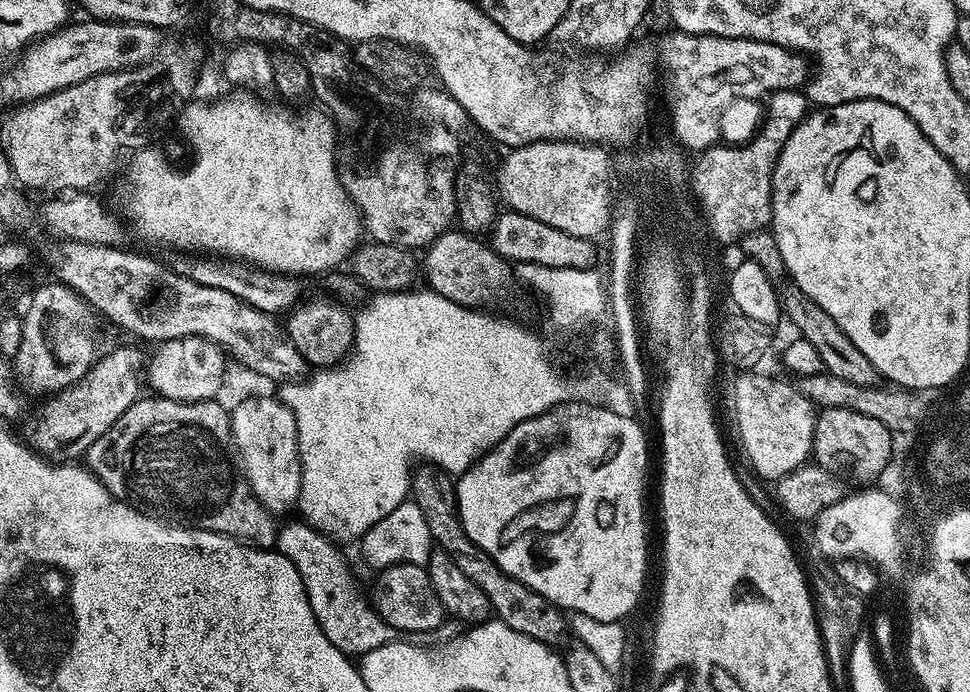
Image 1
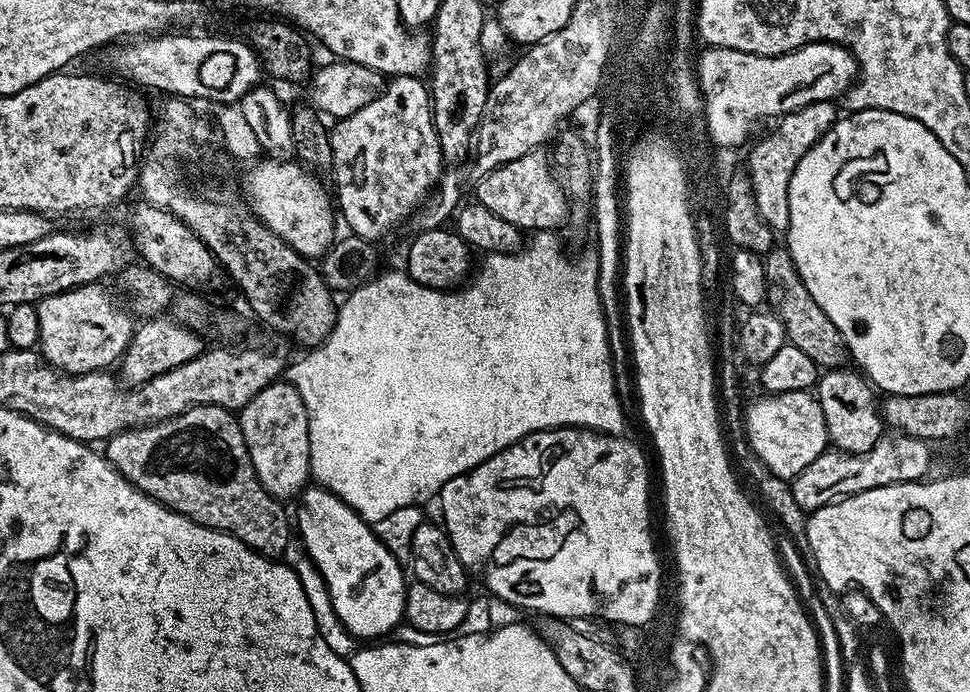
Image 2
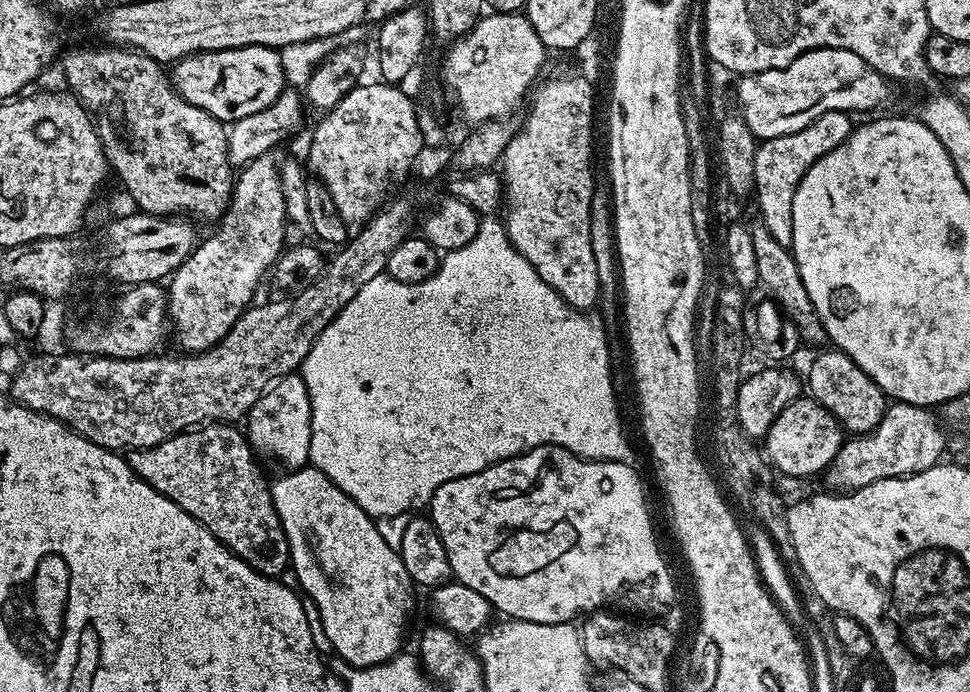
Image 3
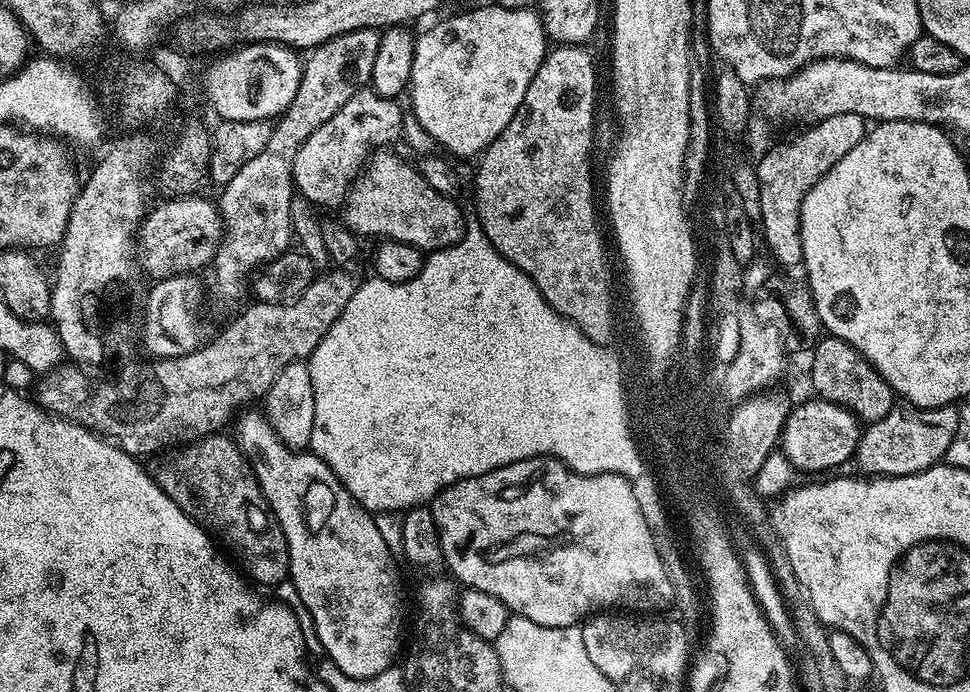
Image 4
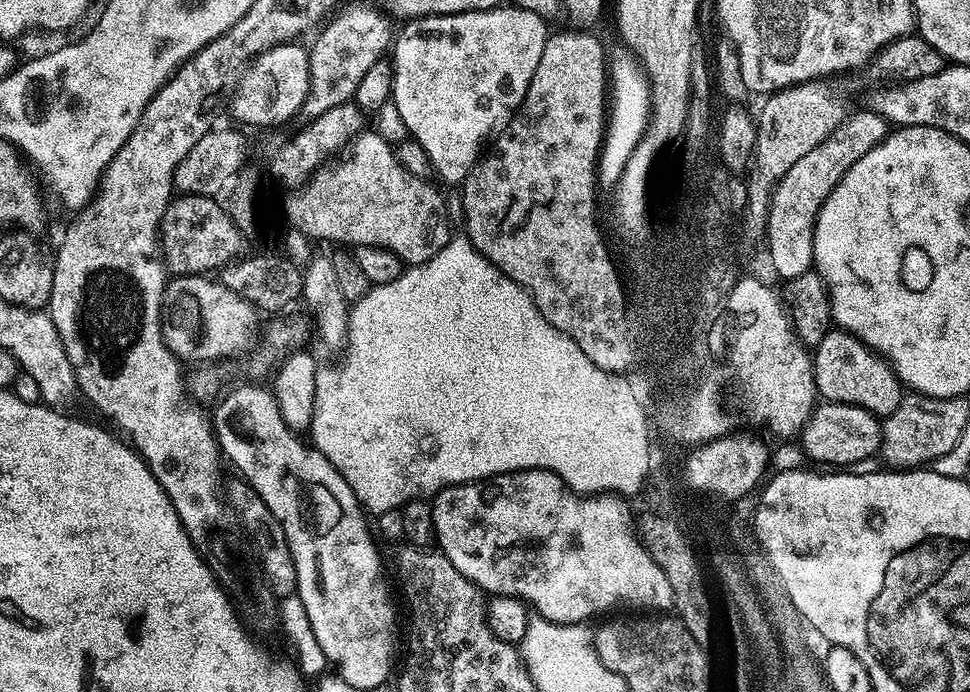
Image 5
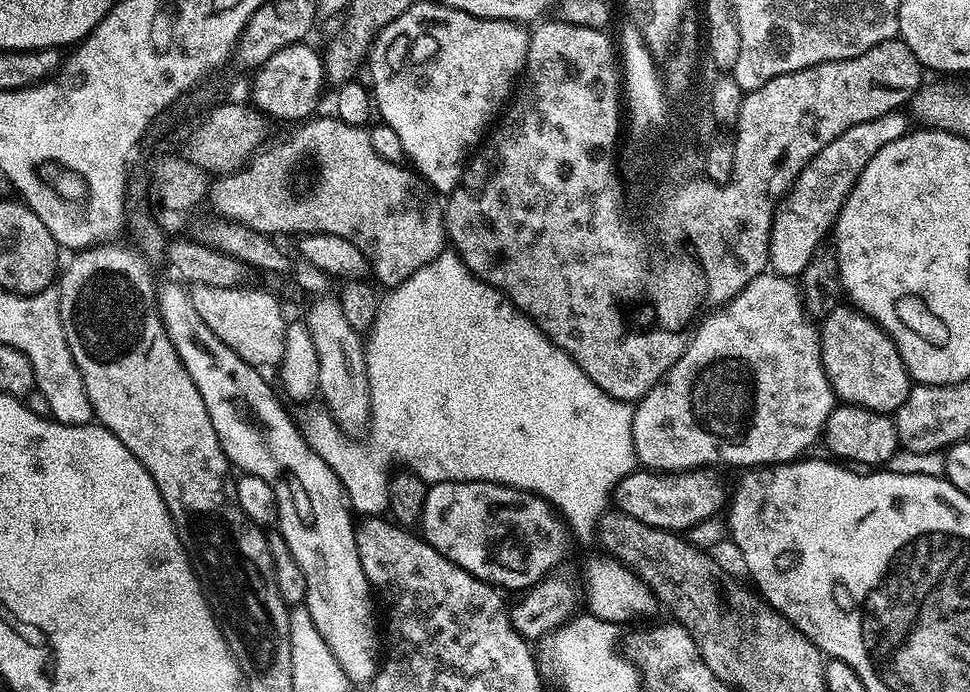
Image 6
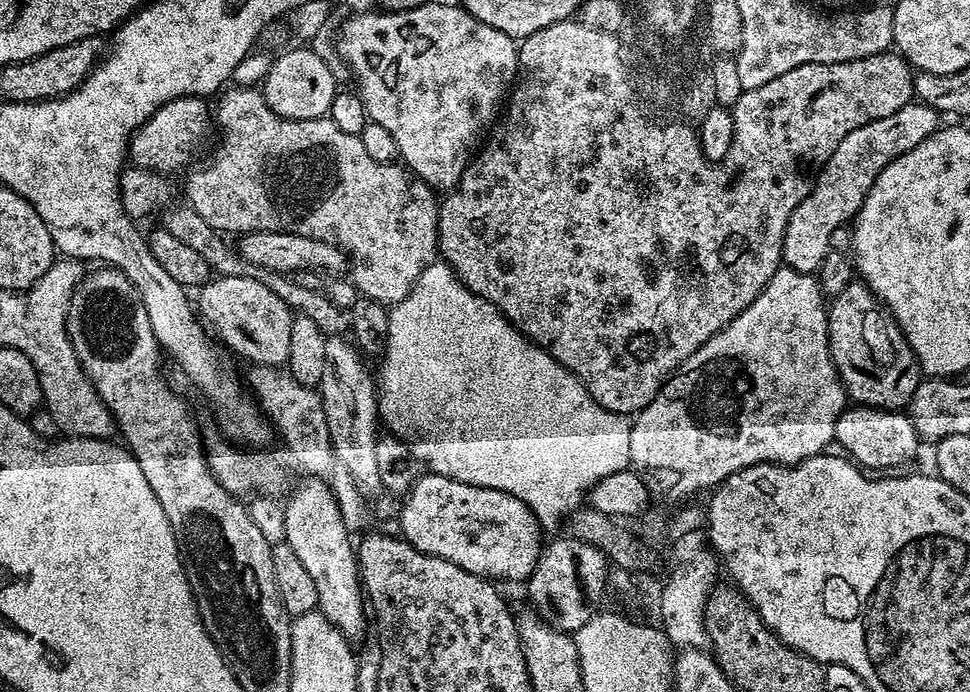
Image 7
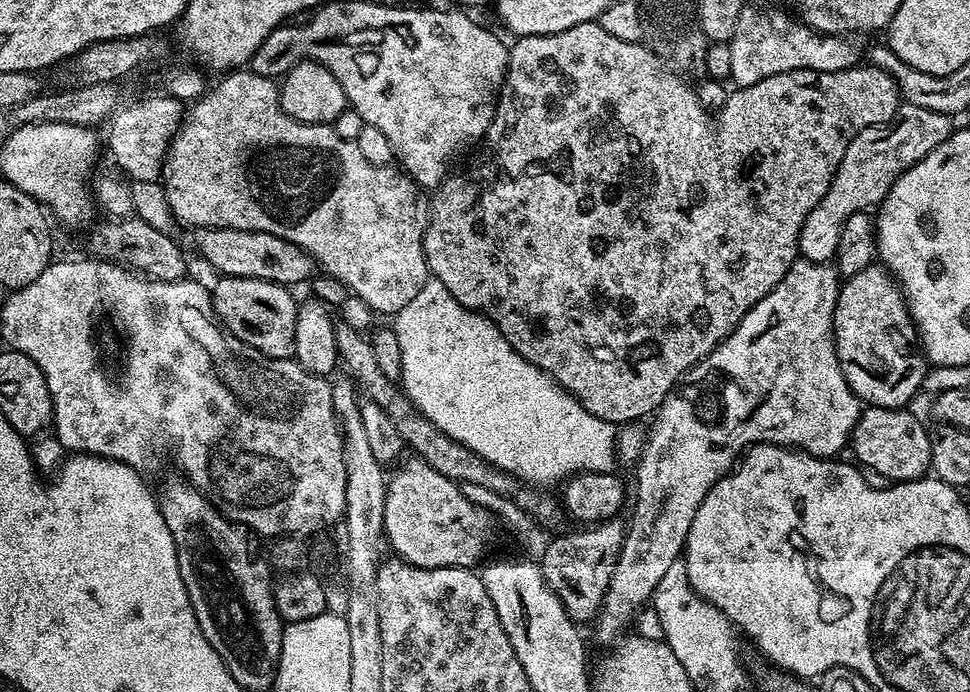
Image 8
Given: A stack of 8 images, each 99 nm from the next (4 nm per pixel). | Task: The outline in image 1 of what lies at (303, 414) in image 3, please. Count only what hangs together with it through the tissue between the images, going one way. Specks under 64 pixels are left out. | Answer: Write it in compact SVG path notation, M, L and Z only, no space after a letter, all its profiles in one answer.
M250 398L230 412L232 417L232 439L236 442L236 450L242 461L242 471L248 478L252 492L266 506L269 512L281 514L288 507L295 505L300 498L302 486L302 470L300 469L300 451L298 450L298 430L294 422L294 414L278 398Z

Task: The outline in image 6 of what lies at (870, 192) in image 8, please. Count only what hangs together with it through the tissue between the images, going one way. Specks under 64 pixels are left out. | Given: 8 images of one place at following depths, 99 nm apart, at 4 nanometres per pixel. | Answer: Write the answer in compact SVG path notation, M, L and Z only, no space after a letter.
M897 110L890 114L882 114L882 118L877 120L862 122L858 126L850 126L850 130L846 130L846 134L838 134L838 138L834 138L834 142L830 142L830 146L818 150L816 157L800 171L798 178L789 188L788 195L780 201L776 209L776 216L772 219L772 237L768 243L768 262L775 275L796 278L806 270L810 260L814 259L817 252L821 251L823 244L820 243L827 236L829 239L846 198L851 194L852 187L856 185L856 180L862 174L862 170L866 170L870 158L874 158L874 154L878 154L878 150L882 150L882 146L890 146L890 142L905 135L909 128L909 117L903 111Z

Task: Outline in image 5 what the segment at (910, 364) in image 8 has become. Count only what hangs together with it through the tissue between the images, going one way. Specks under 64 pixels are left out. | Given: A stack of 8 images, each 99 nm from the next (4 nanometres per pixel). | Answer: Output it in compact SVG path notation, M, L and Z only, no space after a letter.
M843 330L828 331L822 342L814 348L814 371L816 374L816 391L827 403L849 404L858 406L862 410L872 412L876 417L883 418L898 410L906 392L902 387L896 371L883 356L872 351L868 345L859 340L851 332Z

